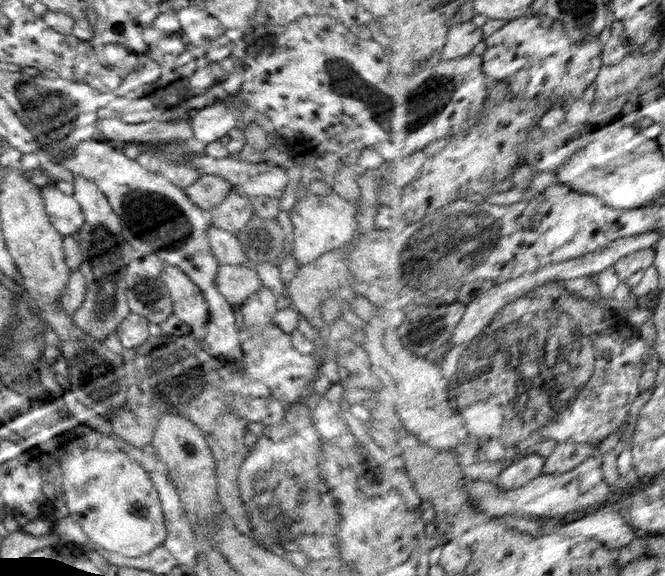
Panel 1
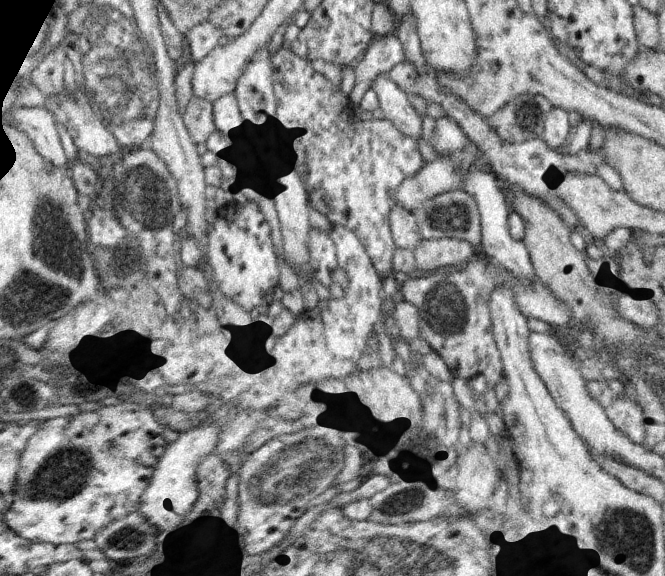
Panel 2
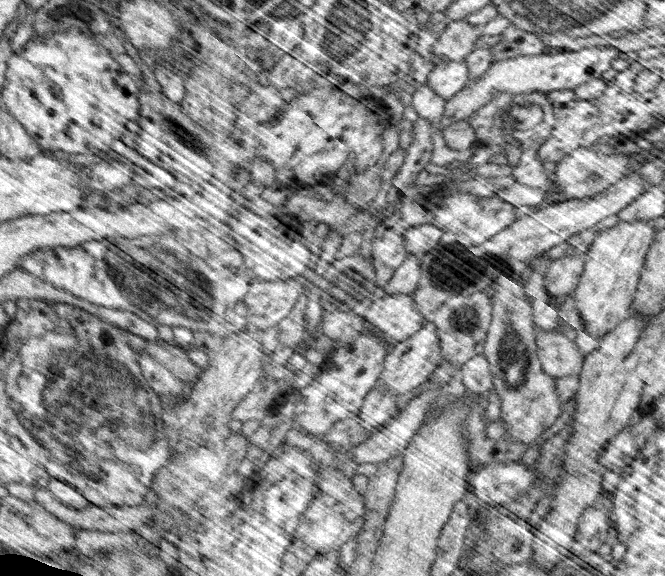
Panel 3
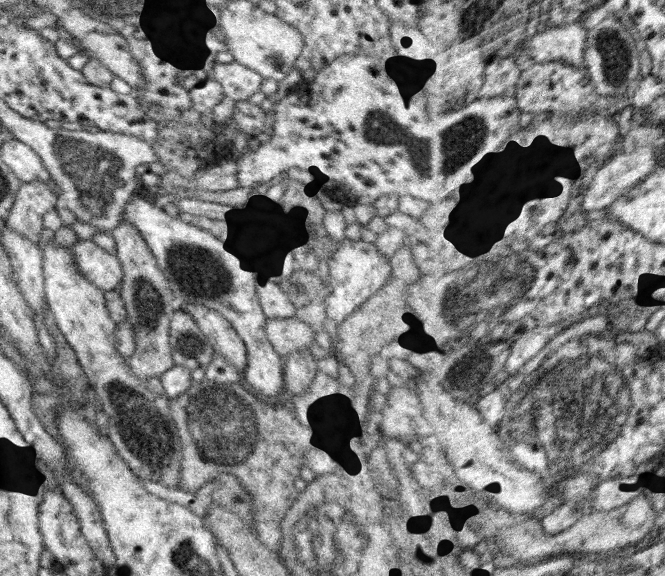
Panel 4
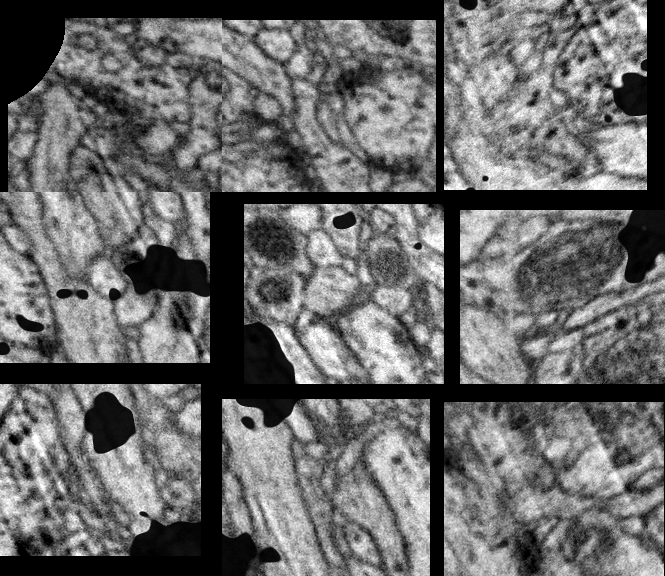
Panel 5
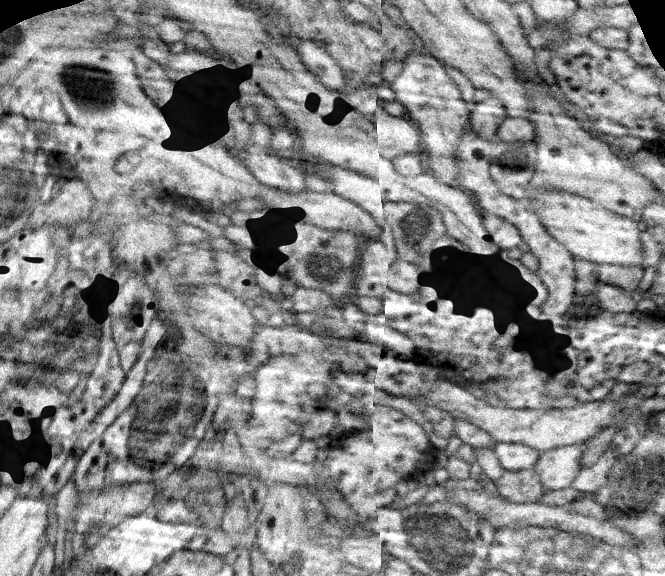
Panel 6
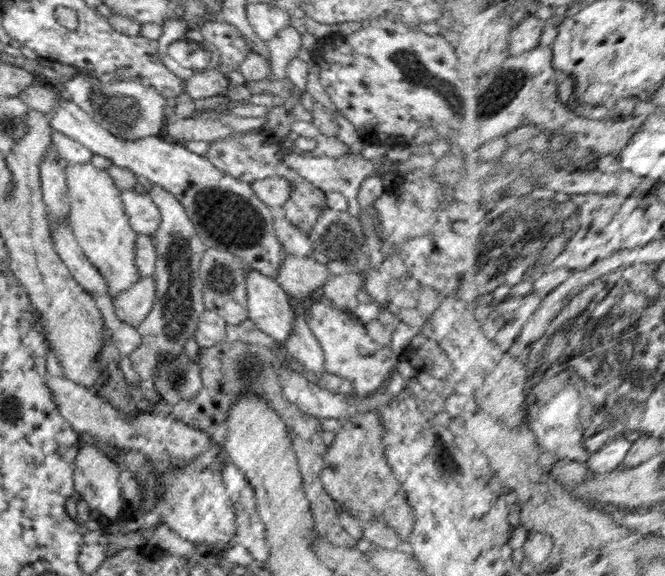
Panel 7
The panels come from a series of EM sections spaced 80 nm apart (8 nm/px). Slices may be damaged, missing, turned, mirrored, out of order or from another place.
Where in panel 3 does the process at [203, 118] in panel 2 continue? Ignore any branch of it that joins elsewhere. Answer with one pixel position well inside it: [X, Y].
[457, 41]

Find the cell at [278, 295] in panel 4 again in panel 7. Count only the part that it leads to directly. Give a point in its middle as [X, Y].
[295, 243]

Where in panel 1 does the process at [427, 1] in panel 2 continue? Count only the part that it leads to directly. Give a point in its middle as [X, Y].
[97, 376]

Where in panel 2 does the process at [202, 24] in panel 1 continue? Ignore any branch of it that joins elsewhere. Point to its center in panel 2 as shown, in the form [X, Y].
[228, 116]

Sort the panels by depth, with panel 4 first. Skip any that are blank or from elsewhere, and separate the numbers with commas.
4, 1, 7, 3, 5, 6, 2

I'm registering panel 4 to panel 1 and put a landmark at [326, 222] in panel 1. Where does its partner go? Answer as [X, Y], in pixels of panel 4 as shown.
[367, 268]

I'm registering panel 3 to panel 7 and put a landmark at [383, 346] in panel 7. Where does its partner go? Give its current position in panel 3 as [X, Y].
[303, 391]

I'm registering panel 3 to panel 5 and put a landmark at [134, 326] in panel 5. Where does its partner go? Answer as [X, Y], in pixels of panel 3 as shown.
[564, 385]

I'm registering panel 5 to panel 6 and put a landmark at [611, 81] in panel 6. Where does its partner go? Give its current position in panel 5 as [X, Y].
[3, 285]

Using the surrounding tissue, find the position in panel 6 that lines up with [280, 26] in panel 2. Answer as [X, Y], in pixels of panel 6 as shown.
[610, 402]

